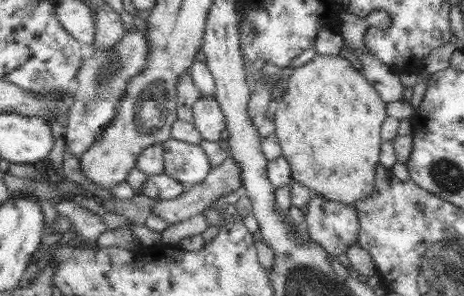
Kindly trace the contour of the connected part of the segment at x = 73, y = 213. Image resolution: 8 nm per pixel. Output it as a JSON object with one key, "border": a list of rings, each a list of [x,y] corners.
{"border":[[[59,201],[56,205],[57,212],[66,214],[74,222],[75,231],[86,241],[92,250],[99,251],[98,239],[106,231],[103,219],[92,213],[89,209],[79,207],[73,201]]]}

